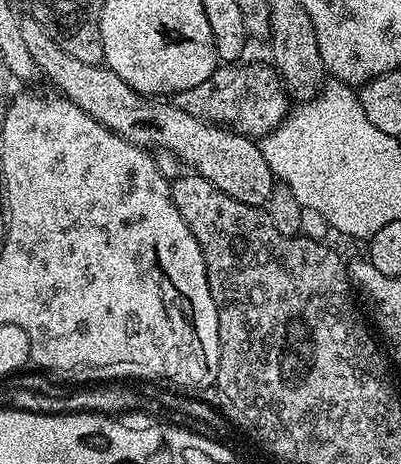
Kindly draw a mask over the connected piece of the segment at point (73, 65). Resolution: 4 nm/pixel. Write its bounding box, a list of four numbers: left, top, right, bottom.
[20,17,276,207]

